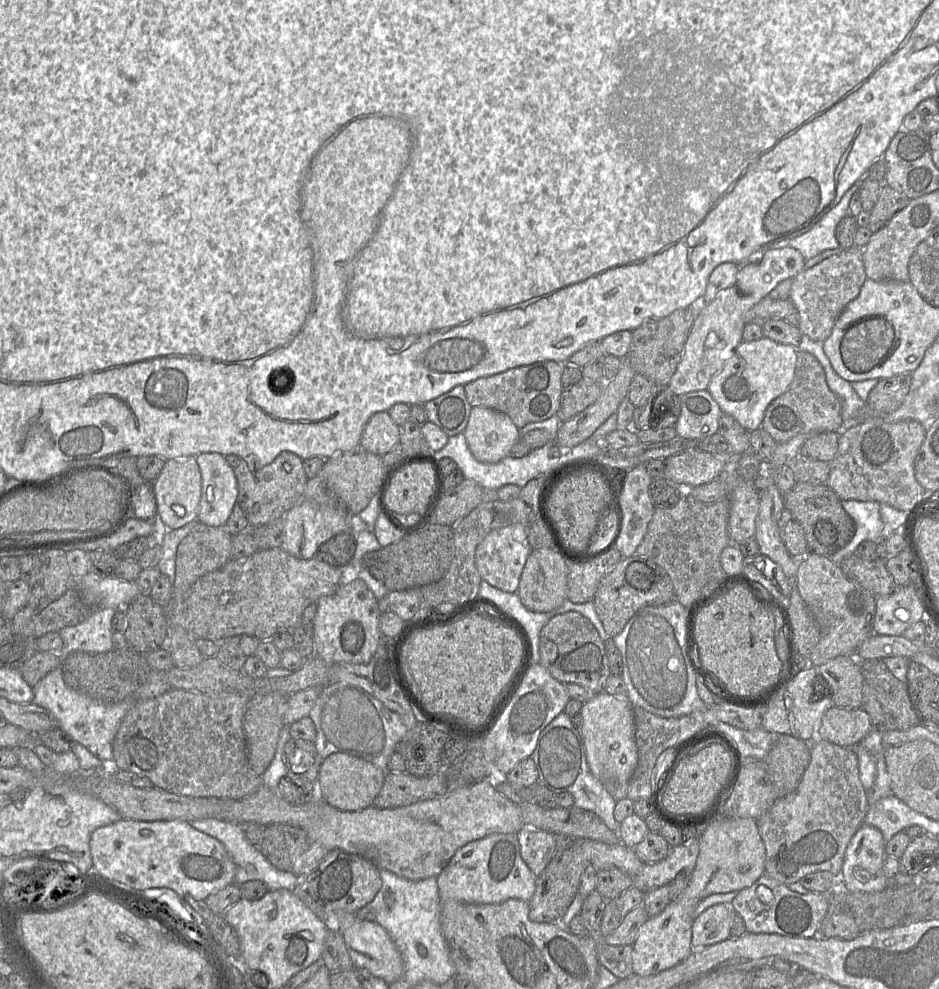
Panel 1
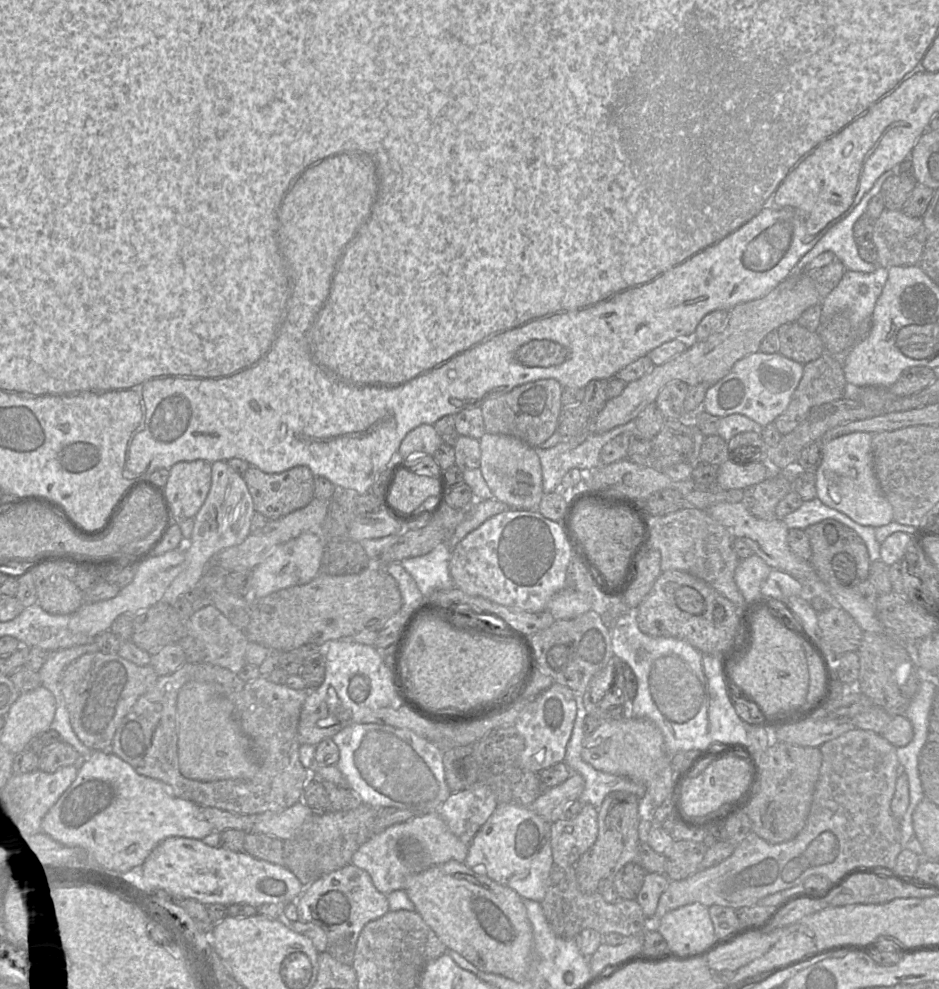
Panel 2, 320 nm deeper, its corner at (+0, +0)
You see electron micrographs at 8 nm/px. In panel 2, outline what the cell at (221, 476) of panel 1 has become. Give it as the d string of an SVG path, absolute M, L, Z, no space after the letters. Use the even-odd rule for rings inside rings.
M226 461L211 464L211 486L209 493L194 517L194 526L189 540L185 540L185 560L183 570L166 589L160 602L172 602L174 599L190 593L197 587L199 580L211 568L211 558L218 552L241 543L250 534L250 524L255 512L253 499L241 474L234 471Z

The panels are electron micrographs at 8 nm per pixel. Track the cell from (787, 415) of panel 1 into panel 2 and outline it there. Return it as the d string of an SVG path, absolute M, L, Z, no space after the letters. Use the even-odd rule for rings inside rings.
M823 353L819 358L804 365L803 376L795 389L787 409L780 414L774 424L782 435L789 434L802 423L814 407L830 403L844 397L846 386L841 362L829 353Z

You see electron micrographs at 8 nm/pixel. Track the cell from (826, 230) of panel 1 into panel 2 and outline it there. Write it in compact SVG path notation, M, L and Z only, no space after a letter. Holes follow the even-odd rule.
M891 170L884 172L874 183L873 187L863 196L853 211L840 222L832 226L799 261L795 272L806 271L806 265L816 256L831 251L847 270L871 273L878 266L867 263L858 253L858 245L854 240L853 227L856 221L867 212L870 200L880 193L884 181L893 176Z

